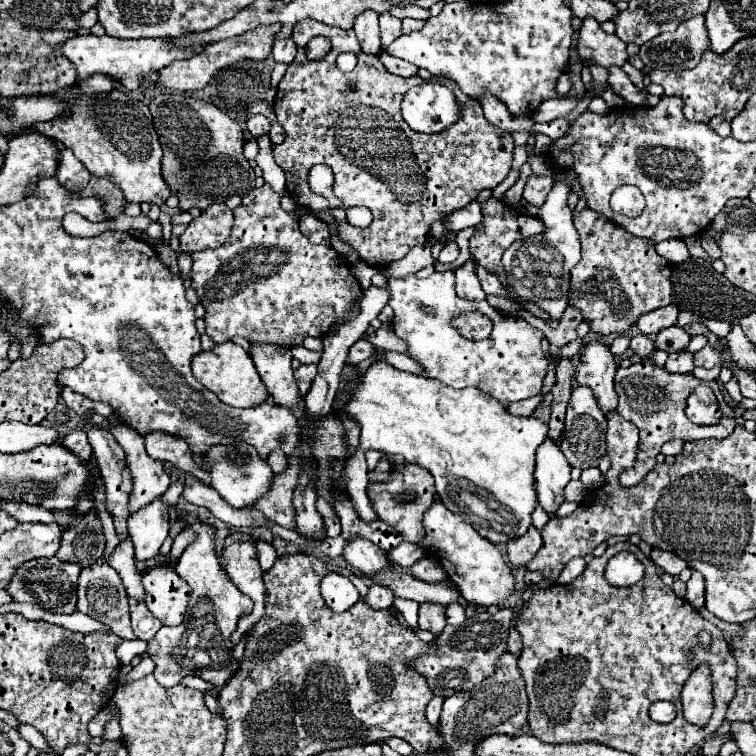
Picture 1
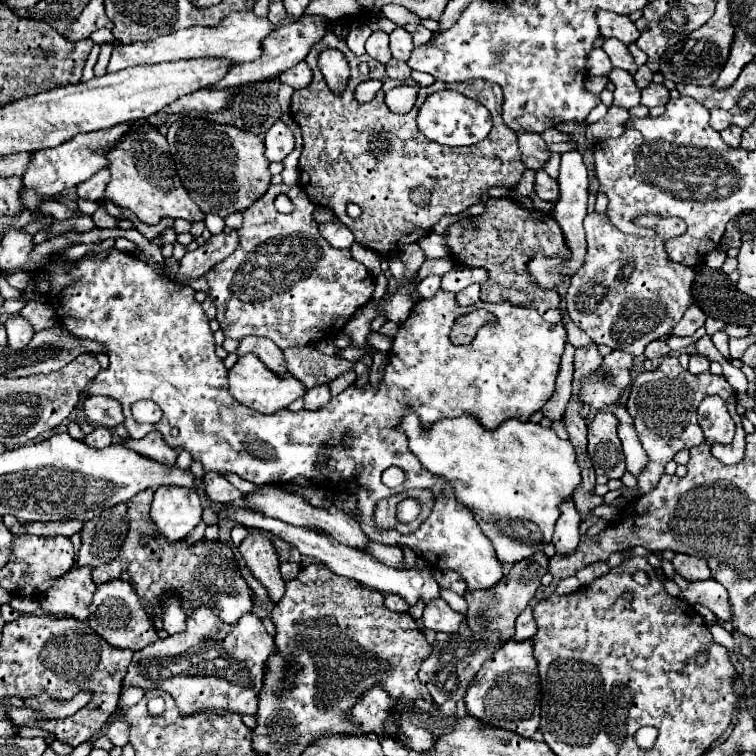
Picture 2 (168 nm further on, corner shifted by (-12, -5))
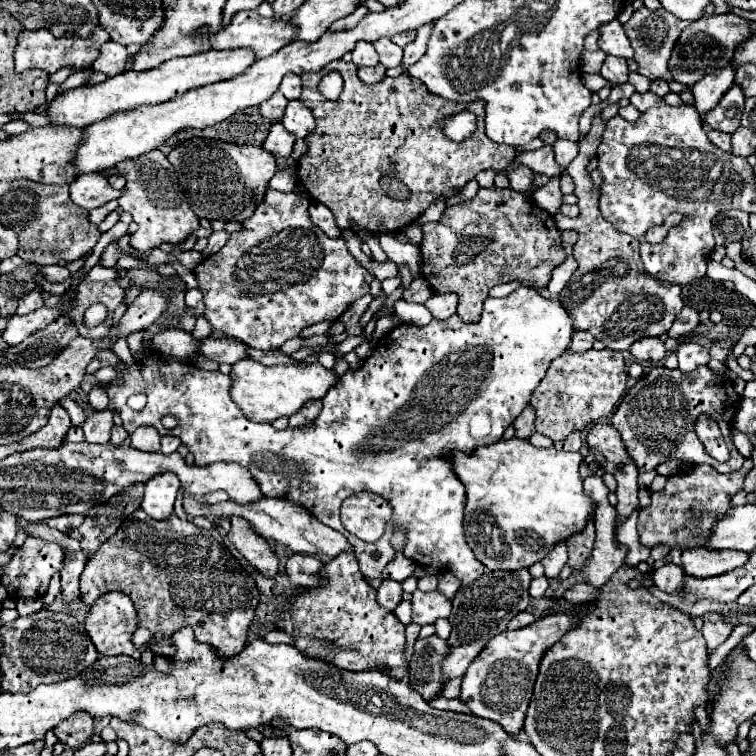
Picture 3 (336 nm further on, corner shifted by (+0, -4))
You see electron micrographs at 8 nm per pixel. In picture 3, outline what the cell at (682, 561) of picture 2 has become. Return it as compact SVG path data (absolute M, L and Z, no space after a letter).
M684 550L682 552L682 568L686 574L696 578L710 578L720 576L722 572L730 572L734 568L744 566L748 560L746 552L734 550Z

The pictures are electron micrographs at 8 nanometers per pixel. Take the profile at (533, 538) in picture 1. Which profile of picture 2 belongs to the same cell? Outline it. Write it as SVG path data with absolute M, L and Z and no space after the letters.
M544 551L514 563L514 567L508 573L508 579L504 585L496 585L492 589L484 589L484 591L468 591L464 595L464 599L468 601L468 627L476 633L486 631L486 629L496 629L500 631L500 635L506 639L510 639L514 635L514 621L516 617L526 609L528 601L534 597L542 575L548 571L548 557L544 555Z

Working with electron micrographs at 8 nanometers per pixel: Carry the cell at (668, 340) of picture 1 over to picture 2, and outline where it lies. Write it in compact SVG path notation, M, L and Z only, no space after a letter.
M704 335L704 337L700 337L696 343L694 343L694 349L696 349L696 353L700 353L700 355L704 355L704 357L708 357L710 361L718 361L718 363L722 363L722 365L726 365L726 357L714 347L714 343L712 343L712 339L710 339L710 335Z

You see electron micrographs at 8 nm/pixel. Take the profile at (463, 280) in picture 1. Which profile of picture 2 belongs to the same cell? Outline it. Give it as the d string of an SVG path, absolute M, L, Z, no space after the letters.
M470 285L470 287L462 289L456 295L456 299L458 299L460 305L472 305L472 303L476 303L480 299L480 285Z

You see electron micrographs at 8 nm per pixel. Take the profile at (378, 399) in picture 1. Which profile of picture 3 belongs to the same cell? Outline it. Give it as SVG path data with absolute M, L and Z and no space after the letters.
M500 440L492 446L478 448L470 456L464 452L452 454L452 466L466 486L466 508L464 508L464 530L466 542L476 558L488 570L510 570L530 568L544 560L548 552L560 542L566 542L574 534L580 534L590 520L594 520L596 502L584 494L578 466L582 462L580 452L562 452L556 448L534 448L528 440Z

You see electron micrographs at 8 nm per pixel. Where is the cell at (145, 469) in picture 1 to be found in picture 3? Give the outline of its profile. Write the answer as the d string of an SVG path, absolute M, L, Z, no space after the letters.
M152 426L136 428L136 432L130 434L130 442L136 450L144 450L144 452L160 450L160 434Z

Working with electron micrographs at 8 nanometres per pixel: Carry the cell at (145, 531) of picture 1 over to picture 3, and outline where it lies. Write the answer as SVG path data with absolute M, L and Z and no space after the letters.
M160 472L160 476L154 476L146 482L144 492L144 504L142 510L152 516L154 520L166 520L174 514L174 500L178 494L180 482L170 472Z

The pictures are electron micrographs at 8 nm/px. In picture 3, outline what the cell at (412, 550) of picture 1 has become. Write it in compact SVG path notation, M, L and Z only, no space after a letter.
M264 498L258 504L248 504L248 506L240 506L232 500L228 502L220 502L220 504L203 505L202 515L210 518L210 520L220 520L220 518L232 518L232 516L242 516L246 518L254 530L264 536L266 540L276 540L284 546L288 546L292 552L300 552L300 554L326 554L326 556L338 556L340 552L346 550L354 550L350 546L350 542L340 534L334 532L332 528L310 520L308 512L300 506L290 504L288 500L274 500L274 498Z

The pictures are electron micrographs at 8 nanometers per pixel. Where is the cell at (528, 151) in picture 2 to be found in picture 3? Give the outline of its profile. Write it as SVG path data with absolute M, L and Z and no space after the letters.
M544 146L544 148L540 148L540 150L534 150L534 152L522 152L522 154L518 154L516 158L514 158L514 162L510 164L510 166L514 166L514 164L524 164L524 166L528 166L530 170L534 170L534 172L540 172L540 174L546 174L546 176L562 176L562 172L560 172L560 166L556 164L556 160L554 160L554 156L552 156L552 148L550 146Z

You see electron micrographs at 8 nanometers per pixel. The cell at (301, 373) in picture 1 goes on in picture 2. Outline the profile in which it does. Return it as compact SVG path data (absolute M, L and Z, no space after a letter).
M316 385L316 387L306 391L306 395L304 395L304 409L310 409L310 411L322 409L330 401L330 397L332 395L330 395L328 385Z

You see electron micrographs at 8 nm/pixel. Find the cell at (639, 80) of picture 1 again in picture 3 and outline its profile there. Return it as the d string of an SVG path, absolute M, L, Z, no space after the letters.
M646 92L646 94L634 94L632 98L630 98L630 102L632 102L632 106L636 106L638 108L638 112L646 112L648 108L652 108L652 106L662 106L664 104L664 100L660 98L660 96L656 96L656 94L652 94L652 92Z

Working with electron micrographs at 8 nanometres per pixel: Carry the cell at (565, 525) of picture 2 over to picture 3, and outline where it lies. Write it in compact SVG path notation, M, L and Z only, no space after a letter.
M558 544L558 546L556 546L556 548L542 560L544 576L546 576L546 578L558 578L558 574L562 572L566 560L568 560L566 546L564 546L564 544Z

